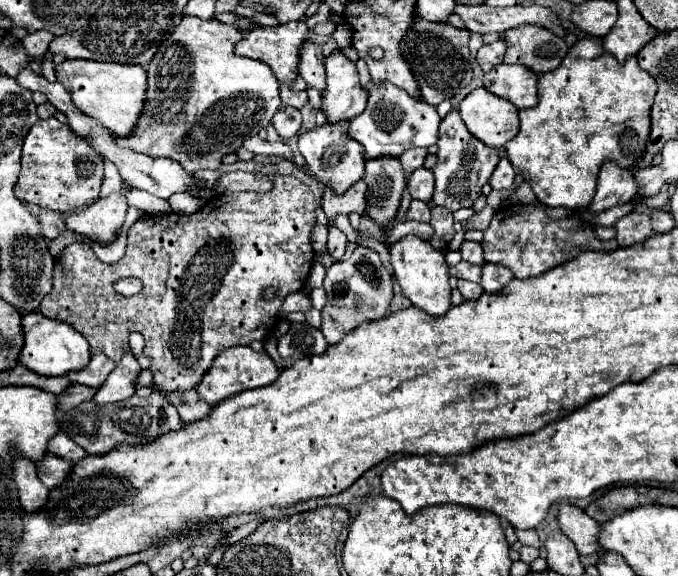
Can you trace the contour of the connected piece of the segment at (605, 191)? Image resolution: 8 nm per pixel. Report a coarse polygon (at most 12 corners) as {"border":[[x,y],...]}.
{"border":[[604,163],[588,205],[598,215],[636,195],[630,171]]}

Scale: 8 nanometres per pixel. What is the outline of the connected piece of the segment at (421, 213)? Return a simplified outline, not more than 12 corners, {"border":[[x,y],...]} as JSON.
{"border":[[412,201],[406,219],[430,221],[430,205]]}

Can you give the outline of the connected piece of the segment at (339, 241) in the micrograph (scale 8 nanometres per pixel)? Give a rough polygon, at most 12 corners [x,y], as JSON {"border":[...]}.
{"border":[[330,227],[328,251],[336,261],[348,245],[346,235],[338,227]]}

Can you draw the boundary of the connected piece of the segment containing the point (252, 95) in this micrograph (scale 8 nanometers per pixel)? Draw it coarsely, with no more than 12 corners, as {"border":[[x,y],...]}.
{"border":[[186,17],[118,145],[216,169],[282,103],[242,33]]}

